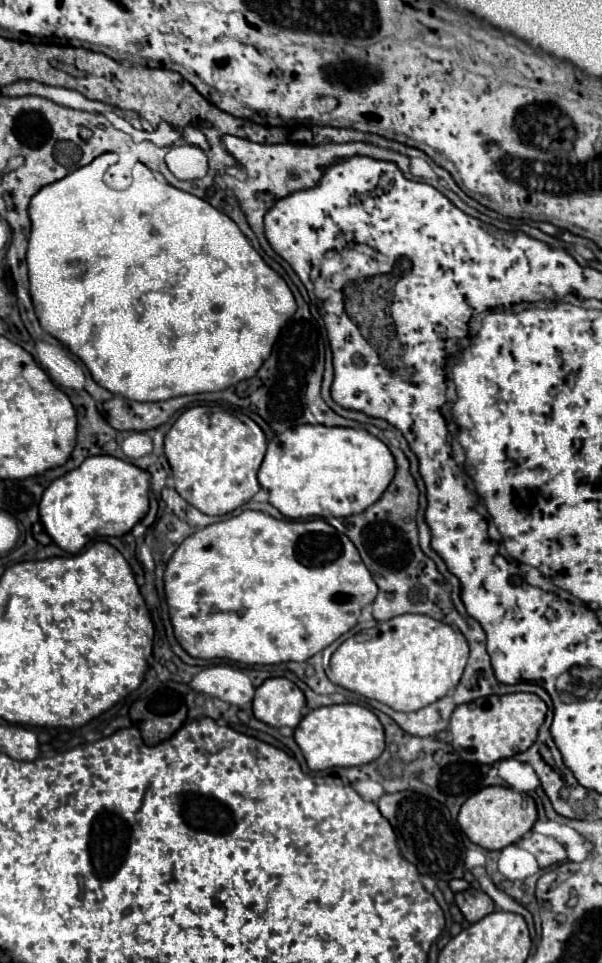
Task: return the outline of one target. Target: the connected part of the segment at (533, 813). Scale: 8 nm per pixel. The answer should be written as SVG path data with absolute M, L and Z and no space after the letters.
M489 786L473 794L459 810L459 826L467 838L485 850L503 850L523 838L537 820L537 808L531 796L519 794L505 786Z

